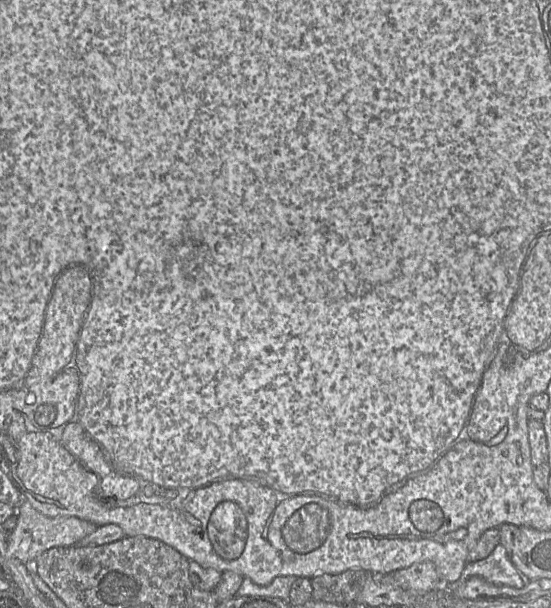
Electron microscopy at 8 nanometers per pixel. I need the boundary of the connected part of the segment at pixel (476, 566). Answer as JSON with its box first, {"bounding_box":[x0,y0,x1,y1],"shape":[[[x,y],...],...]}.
{"bounding_box":[443,544,526,590],"shape":[[[498,544],[493,552],[485,559],[468,562],[460,578],[451,583],[443,584],[446,590],[456,590],[471,576],[479,576],[486,581],[498,585],[521,589],[525,586],[526,578],[516,569],[503,545]]]}

